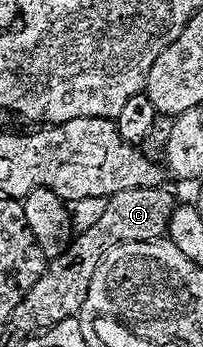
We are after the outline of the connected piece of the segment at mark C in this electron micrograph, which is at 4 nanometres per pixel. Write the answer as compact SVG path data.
M166 187L134 188L121 190L116 196L106 201L107 210L96 220L95 225L80 238L75 244L75 252L68 256L59 256L50 261L49 267L43 277L27 292L23 300L21 311L17 316L17 324L31 330L46 330L66 320L76 319L83 308L83 303L88 303L92 295L91 283L99 272L99 263L103 255L110 248L118 249L120 246L161 240L167 236L171 215L177 207L177 199L171 192L166 192Z

